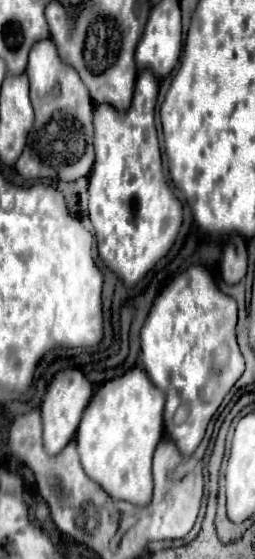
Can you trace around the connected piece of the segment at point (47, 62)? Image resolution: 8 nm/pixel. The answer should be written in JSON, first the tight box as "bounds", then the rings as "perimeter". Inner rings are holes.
{"bounds":[16,37,94,181],"perimeter":[[[50,37],[36,41],[32,45],[26,75],[30,79],[30,101],[36,113],[36,131],[44,135],[40,139],[28,139],[28,145],[24,147],[24,153],[16,163],[16,171],[24,179],[50,177],[62,181],[76,181],[80,177],[86,177],[94,163],[94,147],[92,147],[94,101],[90,101],[86,85],[80,81],[78,73],[58,57],[58,49]],[[54,83],[60,83],[62,93],[58,99],[46,103],[44,97],[54,87]]]}

